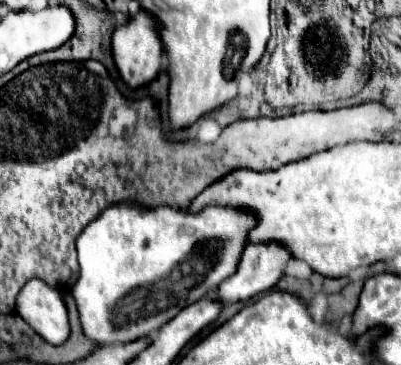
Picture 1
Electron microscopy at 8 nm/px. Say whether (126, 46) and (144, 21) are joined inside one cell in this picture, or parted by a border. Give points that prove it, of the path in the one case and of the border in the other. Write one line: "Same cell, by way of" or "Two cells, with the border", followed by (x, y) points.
Same cell, by way of (132, 32)

